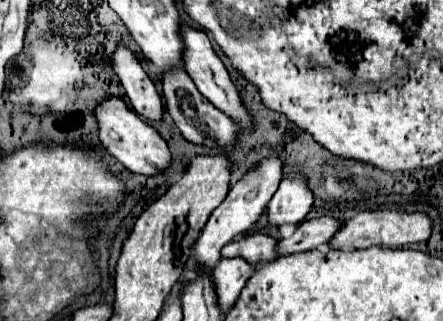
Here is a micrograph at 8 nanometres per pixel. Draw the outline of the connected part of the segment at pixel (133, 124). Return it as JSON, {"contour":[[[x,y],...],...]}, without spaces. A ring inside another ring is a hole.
{"contour":[[[119,98],[105,100],[103,104],[97,106],[95,116],[99,122],[99,138],[101,138],[103,146],[127,170],[145,174],[145,176],[157,176],[159,172],[165,172],[171,166],[171,152],[167,148],[167,142],[139,114],[131,112],[123,100],[119,100]]]}

